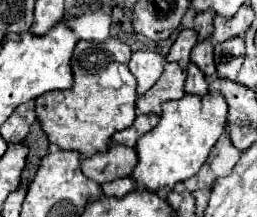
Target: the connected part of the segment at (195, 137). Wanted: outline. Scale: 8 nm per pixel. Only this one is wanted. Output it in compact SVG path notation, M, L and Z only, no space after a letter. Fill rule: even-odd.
M196 64L188 66L188 78L184 86L186 94L182 100L166 102L162 104L162 116L160 124L152 128L148 134L140 136L136 142L136 156L138 164L132 170L132 178L136 182L138 190L146 192L160 192L164 188L174 188L176 182L182 182L202 168L206 162L212 146L220 138L226 126L226 102L218 94L208 94L208 84L204 74L196 68Z

